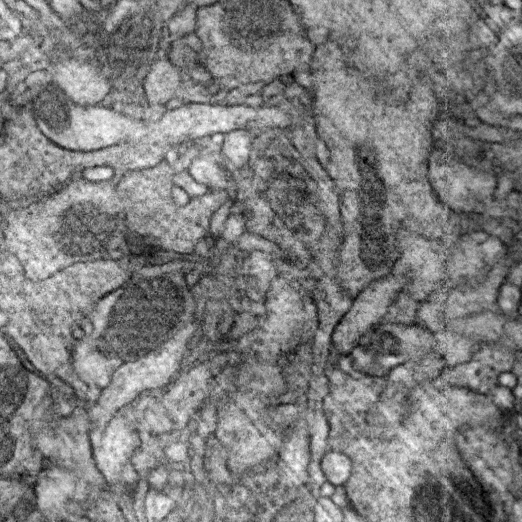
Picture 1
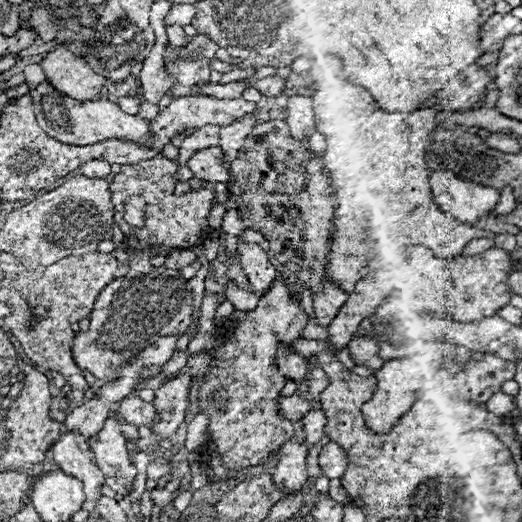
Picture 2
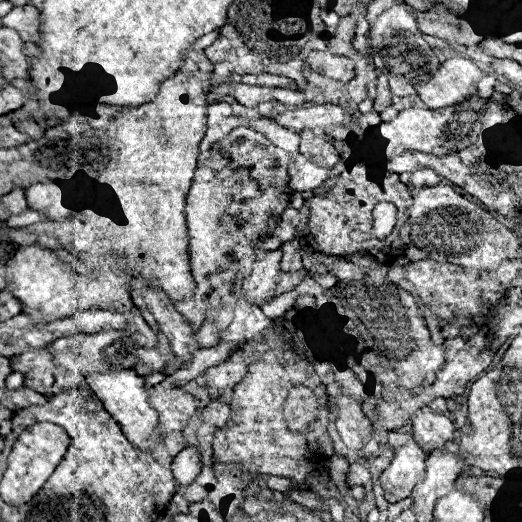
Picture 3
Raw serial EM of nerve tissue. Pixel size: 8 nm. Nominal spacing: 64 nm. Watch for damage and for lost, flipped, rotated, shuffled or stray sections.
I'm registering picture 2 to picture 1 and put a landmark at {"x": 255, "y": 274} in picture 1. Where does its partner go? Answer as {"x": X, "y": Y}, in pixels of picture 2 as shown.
{"x": 252, "y": 267}

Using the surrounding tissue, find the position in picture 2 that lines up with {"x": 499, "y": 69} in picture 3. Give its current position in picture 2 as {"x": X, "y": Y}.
{"x": 19, "y": 62}

